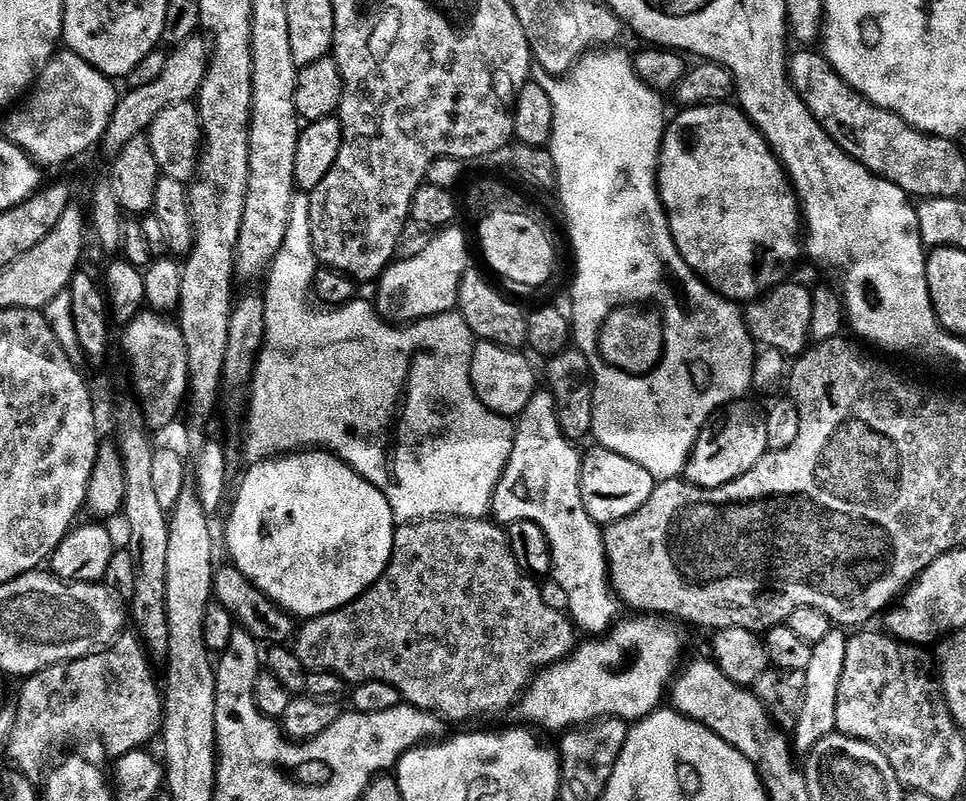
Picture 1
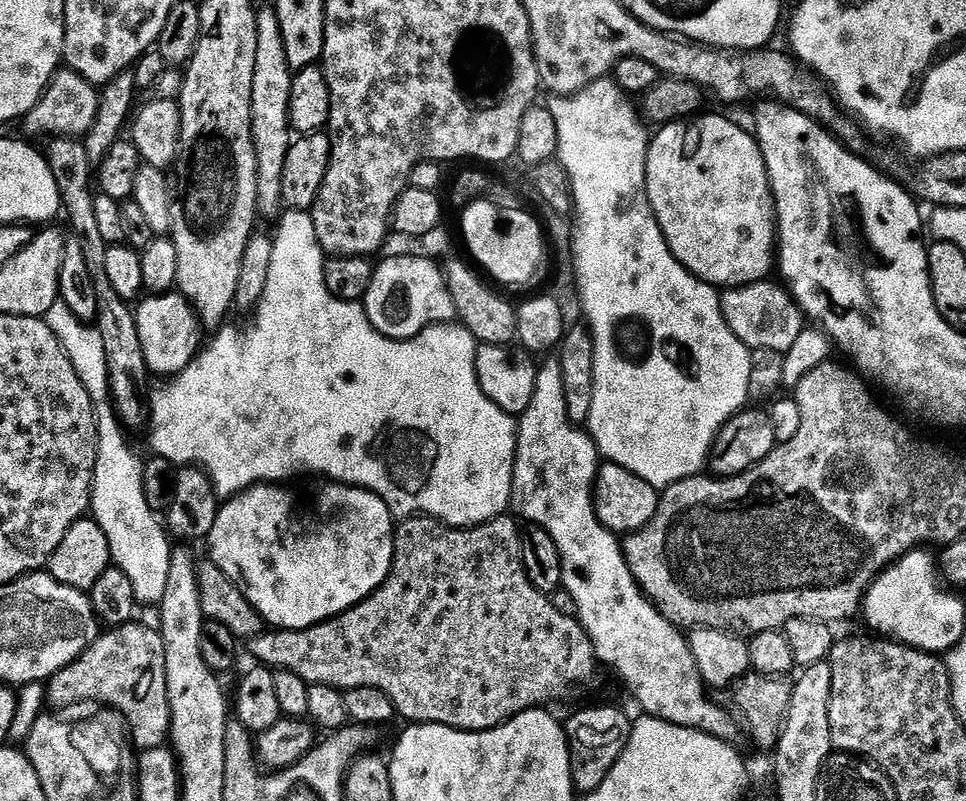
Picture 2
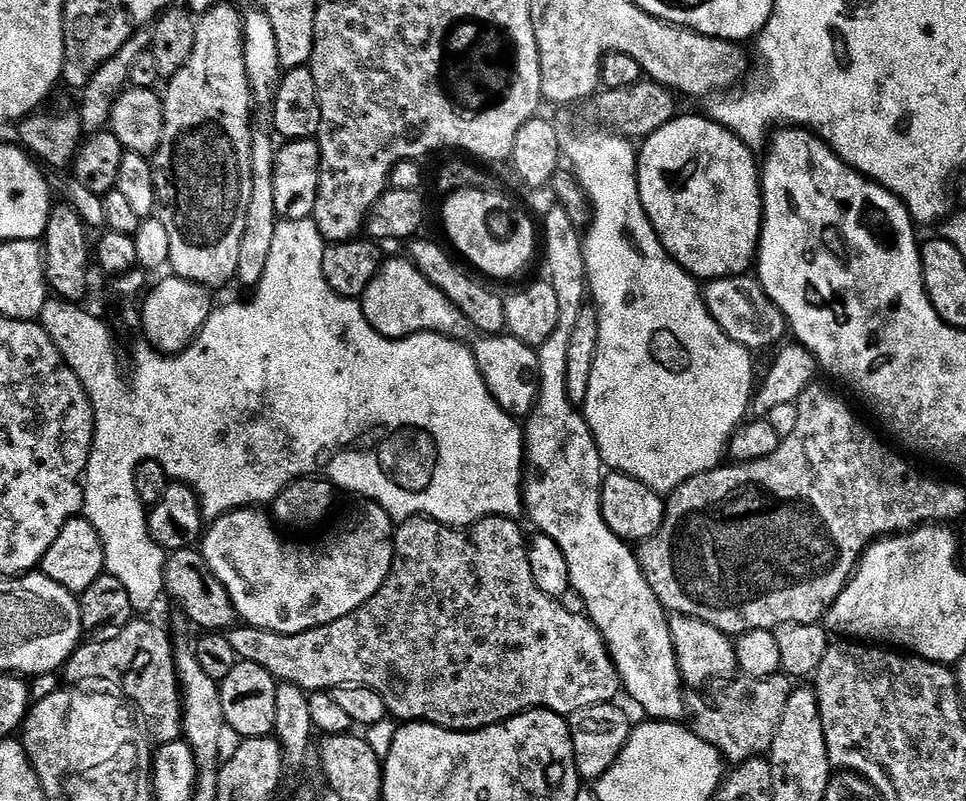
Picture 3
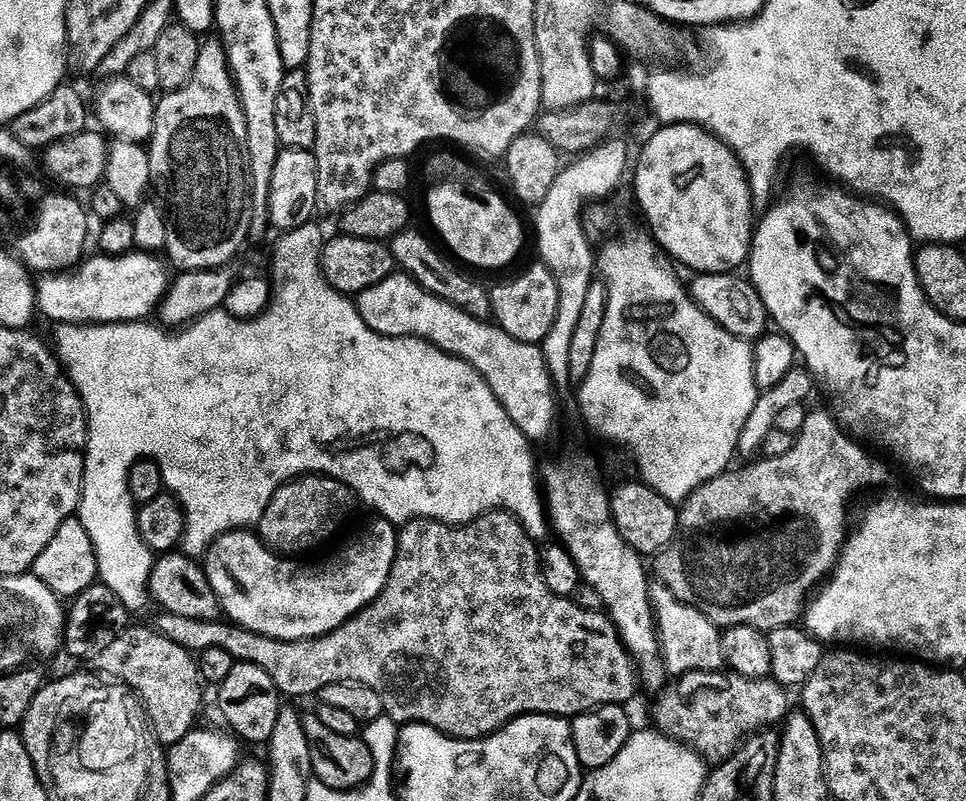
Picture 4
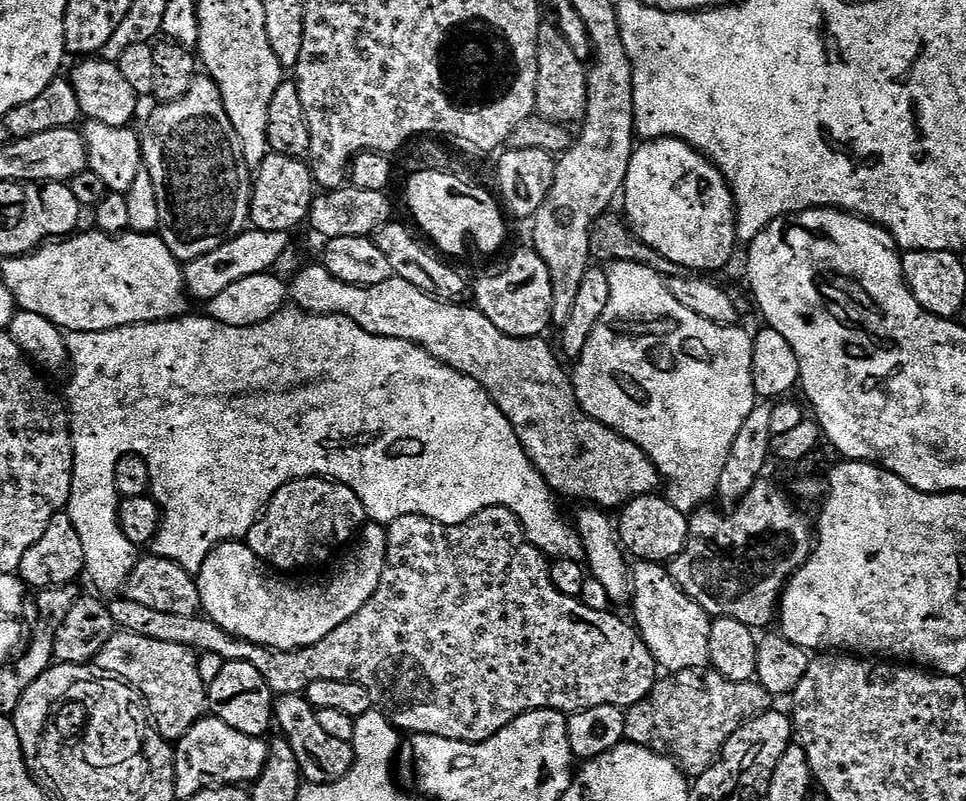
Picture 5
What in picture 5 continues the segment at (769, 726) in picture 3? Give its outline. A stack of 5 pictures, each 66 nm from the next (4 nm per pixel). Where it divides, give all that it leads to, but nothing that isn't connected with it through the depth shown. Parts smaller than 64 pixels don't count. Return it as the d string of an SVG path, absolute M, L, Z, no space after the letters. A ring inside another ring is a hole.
M711 666L682 670L665 677L665 680L664 677L657 679L652 692L645 700L627 709L626 737L629 741L633 740L633 745L650 748L653 752L675 760L685 773L693 777L710 770L710 766L720 759L728 739L748 720L761 716L774 704L774 697L767 692L762 683L734 682Z

